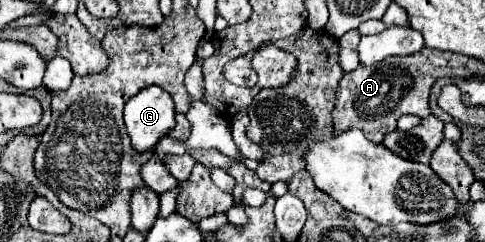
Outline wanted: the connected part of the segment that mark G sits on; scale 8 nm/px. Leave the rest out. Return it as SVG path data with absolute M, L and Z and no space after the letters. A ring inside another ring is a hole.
M146 87L134 95L124 107L124 123L130 135L130 145L136 153L156 147L174 127L174 101L160 87Z

